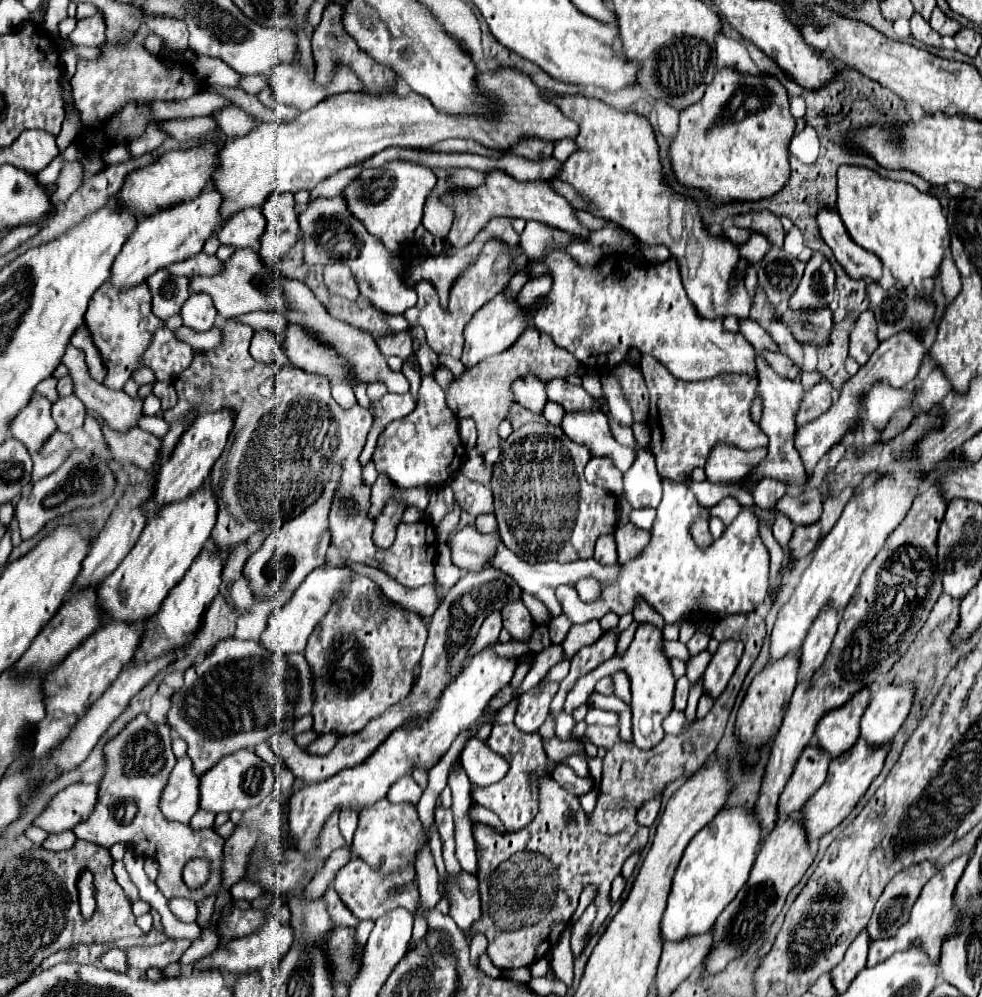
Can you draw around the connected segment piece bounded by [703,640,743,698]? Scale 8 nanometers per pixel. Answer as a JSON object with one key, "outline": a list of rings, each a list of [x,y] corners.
{"outline":[[[723,640],[717,648],[717,652],[713,654],[703,680],[705,680],[705,692],[709,692],[713,698],[717,698],[729,678],[733,676],[737,664],[739,664],[739,656],[743,654],[743,644],[739,644],[739,640]]]}

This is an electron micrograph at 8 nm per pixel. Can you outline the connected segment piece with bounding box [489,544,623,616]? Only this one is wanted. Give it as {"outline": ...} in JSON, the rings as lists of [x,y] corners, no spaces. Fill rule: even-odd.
{"outline":[[[499,544],[497,548],[497,554],[491,558],[489,566],[495,566],[507,574],[513,576],[513,580],[519,584],[519,588],[527,594],[533,594],[535,598],[547,598],[547,608],[553,612],[553,616],[559,616],[561,614],[561,606],[557,604],[555,600],[555,590],[557,586],[569,585],[574,586],[581,578],[595,578],[599,584],[609,584],[613,580],[619,578],[619,572],[623,570],[623,564],[621,562],[615,562],[615,564],[599,564],[595,558],[589,558],[589,560],[575,560],[575,562],[555,562],[555,560],[547,560],[547,562],[539,562],[539,564],[531,564],[531,562],[525,562],[521,560],[519,556],[515,556],[509,548],[505,548],[503,544]]]}

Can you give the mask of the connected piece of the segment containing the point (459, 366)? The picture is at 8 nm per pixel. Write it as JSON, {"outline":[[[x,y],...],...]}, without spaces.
{"outline":[[[441,355],[439,356],[438,361],[440,366],[449,368],[452,371],[453,375],[456,377],[461,375],[466,370],[466,367],[464,367],[461,360],[451,358],[451,356],[443,357],[443,355]]]}

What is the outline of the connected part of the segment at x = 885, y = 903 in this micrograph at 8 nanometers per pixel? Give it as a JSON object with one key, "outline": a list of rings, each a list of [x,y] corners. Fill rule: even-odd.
{"outline":[[[929,860],[919,862],[907,870],[901,870],[887,884],[867,926],[871,940],[893,936],[897,928],[907,922],[907,916],[911,914],[911,906],[915,904],[923,886],[937,870],[939,866]]]}

